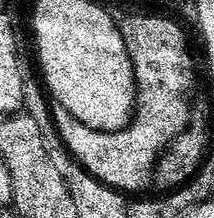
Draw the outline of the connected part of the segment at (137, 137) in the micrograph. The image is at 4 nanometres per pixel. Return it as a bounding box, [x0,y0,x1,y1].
[50,16,195,194]

